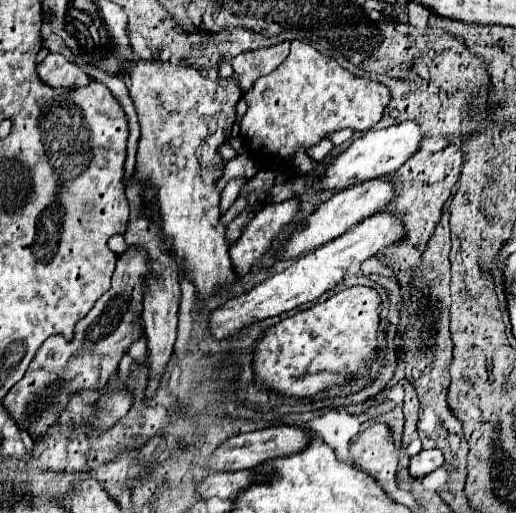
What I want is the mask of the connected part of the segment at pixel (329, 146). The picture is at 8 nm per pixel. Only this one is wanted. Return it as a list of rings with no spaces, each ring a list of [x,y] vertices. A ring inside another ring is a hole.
[[[326,138],[320,141],[318,145],[315,145],[314,147],[308,149],[307,154],[317,161],[322,161],[325,157],[328,156],[328,154],[334,147],[335,145]]]

